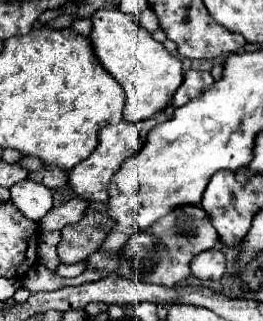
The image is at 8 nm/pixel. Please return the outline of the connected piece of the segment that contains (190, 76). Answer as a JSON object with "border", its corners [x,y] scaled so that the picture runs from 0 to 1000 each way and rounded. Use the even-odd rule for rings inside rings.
{"border":[[[741,215],[711,221],[703,246],[696,246],[696,265],[673,277],[673,290],[658,302],[658,327],[688,333],[711,315],[757,302],[764,283],[772,283],[772,271],[802,265],[802,259],[810,259],[810,240],[802,240],[795,221],[741,221]]]}

